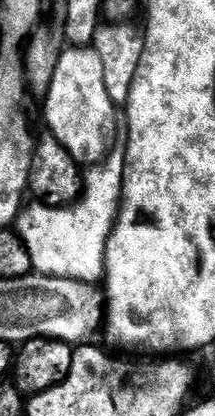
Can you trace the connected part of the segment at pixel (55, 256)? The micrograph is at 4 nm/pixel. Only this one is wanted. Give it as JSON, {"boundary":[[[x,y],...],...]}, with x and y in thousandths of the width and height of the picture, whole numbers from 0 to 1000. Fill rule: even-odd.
{"boundary":[[[447,397],[414,421],[405,413],[400,471],[340,498],[135,490],[84,522],[79,558],[126,584],[172,639],[223,663],[344,668],[428,683],[460,678],[479,656],[488,663],[502,596],[558,507],[567,459],[535,447],[535,416],[502,411],[484,421],[474,404]]]}

